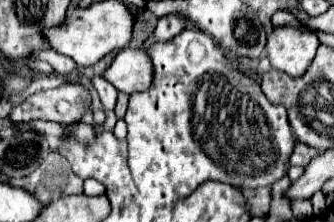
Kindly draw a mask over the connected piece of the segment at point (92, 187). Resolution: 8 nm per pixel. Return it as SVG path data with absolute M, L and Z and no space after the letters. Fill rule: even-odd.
M89 178L84 181L83 192L88 196L98 196L105 193L105 187L97 180Z

